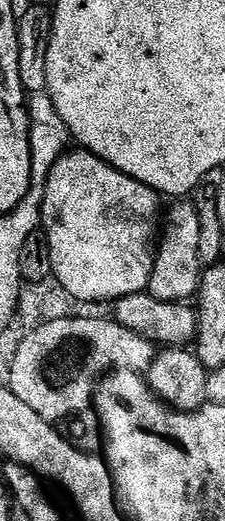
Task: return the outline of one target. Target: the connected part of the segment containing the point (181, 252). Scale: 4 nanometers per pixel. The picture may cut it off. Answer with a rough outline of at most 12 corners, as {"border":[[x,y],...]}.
{"border":[[197,206],[164,215],[148,291],[160,301],[197,296],[204,264]]}

